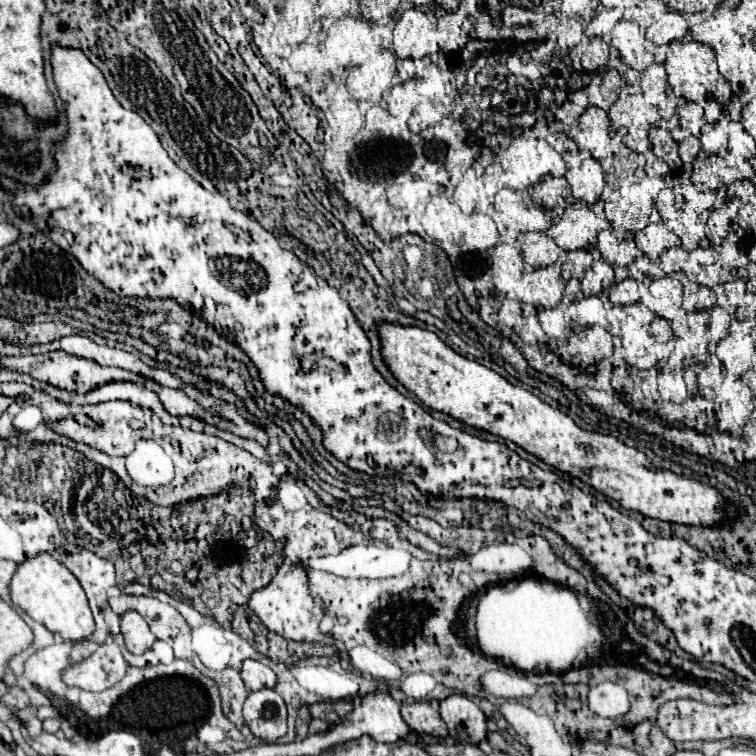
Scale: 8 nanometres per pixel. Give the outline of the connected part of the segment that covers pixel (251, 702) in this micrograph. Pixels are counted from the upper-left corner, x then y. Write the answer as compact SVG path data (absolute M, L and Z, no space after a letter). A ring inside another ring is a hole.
M271 688L249 692L243 704L243 718L251 732L265 742L275 742L287 732L285 702Z

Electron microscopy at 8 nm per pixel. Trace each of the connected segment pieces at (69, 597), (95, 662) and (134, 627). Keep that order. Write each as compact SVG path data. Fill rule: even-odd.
M41 552L35 558L27 558L21 562L9 584L11 600L21 610L25 610L33 620L41 622L47 630L59 632L63 640L79 642L93 634L95 622L87 604L87 596L79 584L79 580L51 554Z
M115 642L101 644L89 658L69 664L63 672L63 682L67 686L77 686L89 692L101 692L111 688L123 678L127 662Z
M125 612L121 616L121 632L125 638L125 646L133 654L143 654L155 642L155 634L149 630L147 622L137 612Z

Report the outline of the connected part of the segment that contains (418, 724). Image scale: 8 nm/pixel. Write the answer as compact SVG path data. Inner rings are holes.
M403 702L401 716L409 724L409 728L419 734L447 736L447 726L429 702Z

